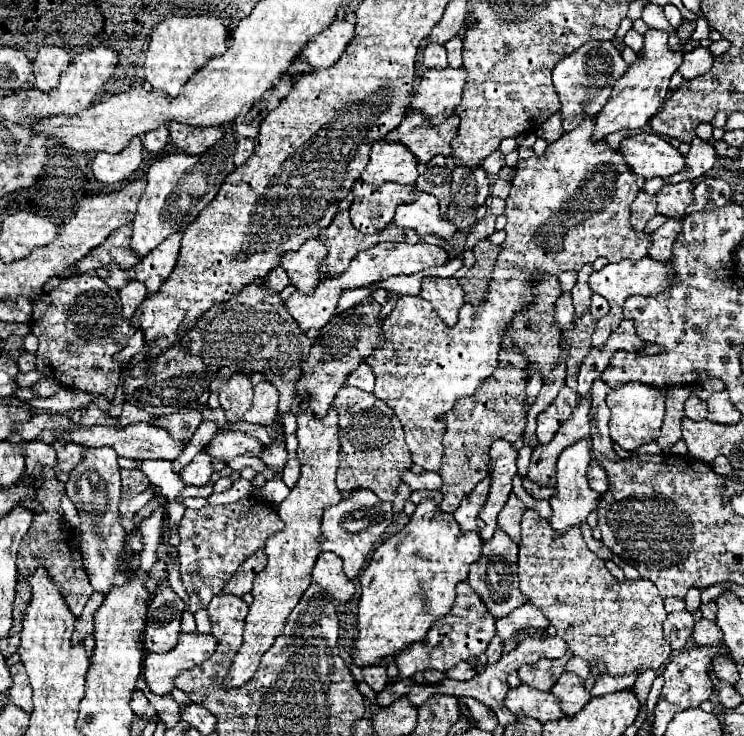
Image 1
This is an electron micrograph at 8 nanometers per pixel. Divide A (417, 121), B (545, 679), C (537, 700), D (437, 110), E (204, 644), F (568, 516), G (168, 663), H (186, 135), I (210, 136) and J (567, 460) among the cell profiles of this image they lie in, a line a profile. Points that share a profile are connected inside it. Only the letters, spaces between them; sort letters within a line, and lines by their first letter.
A
B
C
D
E G
F J
H I

